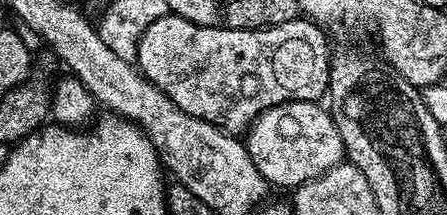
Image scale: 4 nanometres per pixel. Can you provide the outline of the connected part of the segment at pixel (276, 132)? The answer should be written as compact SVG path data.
M283 99L267 108L251 125L243 144L262 165L272 186L294 189L336 168L344 158L342 137L332 117L314 100Z

